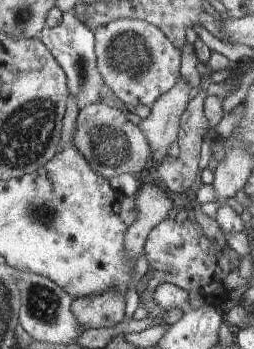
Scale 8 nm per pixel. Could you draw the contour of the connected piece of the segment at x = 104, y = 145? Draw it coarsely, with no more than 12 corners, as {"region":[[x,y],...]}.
{"region":[[105,103],[78,112],[73,145],[107,180],[145,170],[147,137]]}

